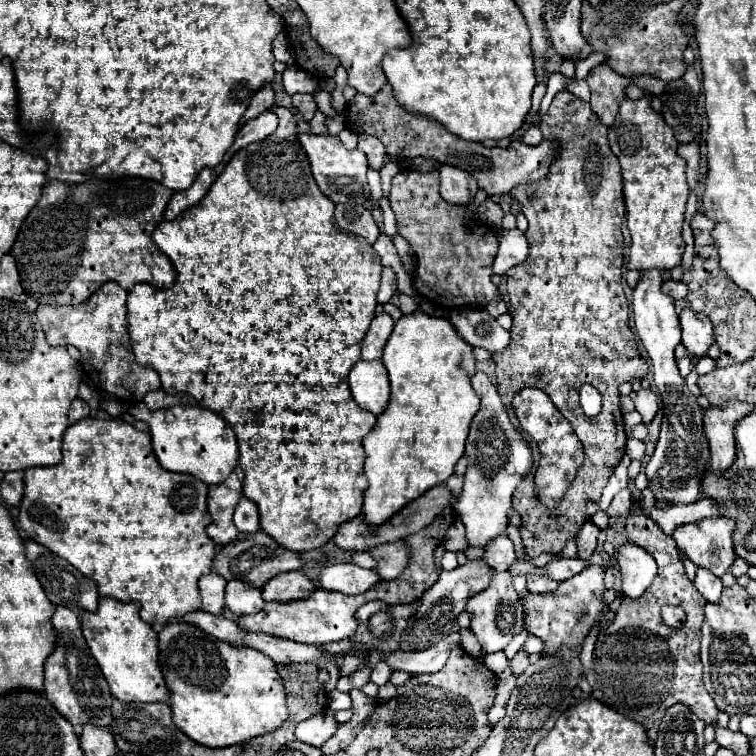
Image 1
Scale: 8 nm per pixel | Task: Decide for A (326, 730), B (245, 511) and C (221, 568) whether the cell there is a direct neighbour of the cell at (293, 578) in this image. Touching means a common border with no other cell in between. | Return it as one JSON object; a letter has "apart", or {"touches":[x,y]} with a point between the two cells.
{"A":"apart","B":"apart","C":{"touches":[279,573]}}

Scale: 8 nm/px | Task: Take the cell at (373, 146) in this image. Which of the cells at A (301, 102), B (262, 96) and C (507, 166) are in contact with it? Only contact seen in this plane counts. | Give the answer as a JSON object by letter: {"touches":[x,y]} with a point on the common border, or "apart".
{"A":"apart","B":"apart","C":{"touches":[375,136]}}

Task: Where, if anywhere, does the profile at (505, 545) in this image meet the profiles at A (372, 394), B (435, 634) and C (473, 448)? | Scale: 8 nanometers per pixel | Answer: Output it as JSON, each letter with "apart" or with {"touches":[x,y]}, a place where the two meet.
{"A":"apart","B":{"touches":[490,565]},"C":{"touches":[490,542]}}

